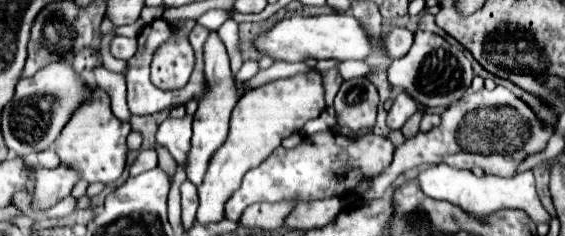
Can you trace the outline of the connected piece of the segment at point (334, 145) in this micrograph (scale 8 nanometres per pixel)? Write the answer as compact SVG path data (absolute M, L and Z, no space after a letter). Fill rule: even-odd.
M325 130L317 132L313 136L303 136L303 142L297 144L295 148L277 148L271 152L267 160L263 160L257 168L249 170L243 176L243 184L239 190L233 192L233 196L225 204L225 218L227 220L239 220L243 210L255 202L283 202L283 200L299 200L299 202L309 202L309 200L323 200L323 198L333 198L333 196L343 196L363 180L373 178L375 174L383 172L391 160L393 160L393 150L395 146L391 144L389 138L377 136L375 132L363 134L363 136L345 136L339 130Z

